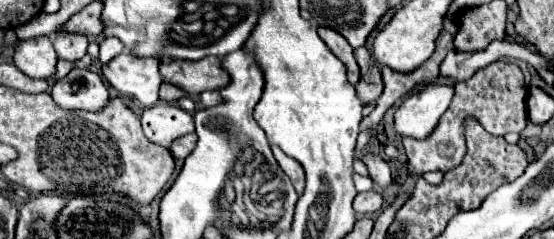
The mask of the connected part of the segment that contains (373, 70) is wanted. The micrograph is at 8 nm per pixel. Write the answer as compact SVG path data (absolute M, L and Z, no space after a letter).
M356 48L354 50L358 66L360 66L360 82L356 86L356 94L362 100L362 104L378 100L382 94L382 76L372 60L372 54L366 48Z

